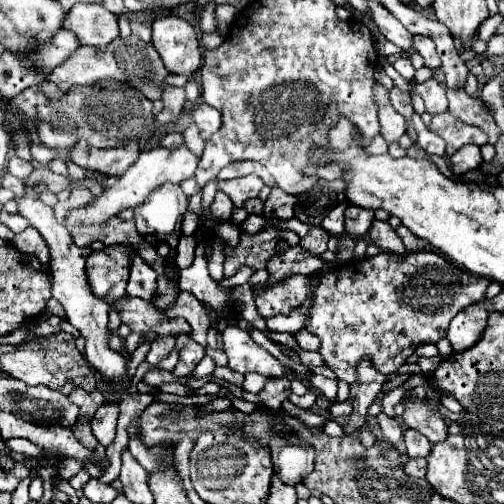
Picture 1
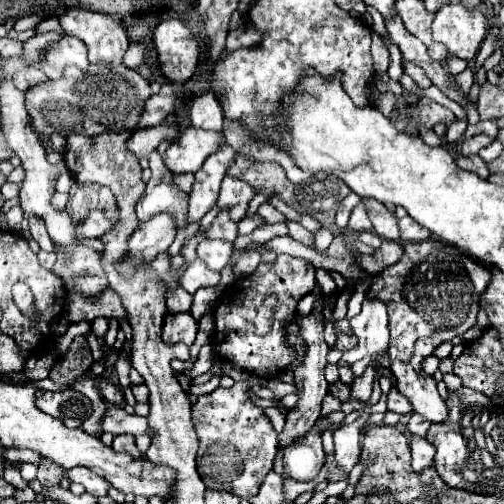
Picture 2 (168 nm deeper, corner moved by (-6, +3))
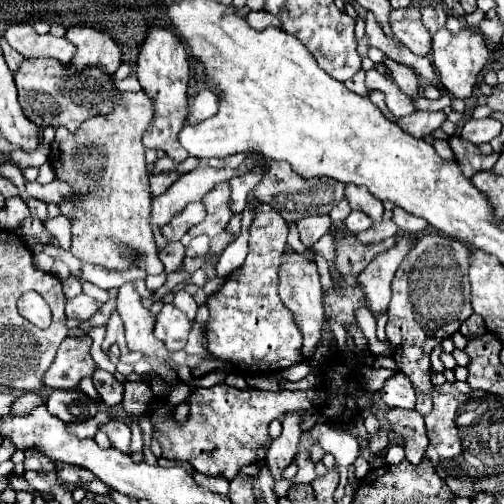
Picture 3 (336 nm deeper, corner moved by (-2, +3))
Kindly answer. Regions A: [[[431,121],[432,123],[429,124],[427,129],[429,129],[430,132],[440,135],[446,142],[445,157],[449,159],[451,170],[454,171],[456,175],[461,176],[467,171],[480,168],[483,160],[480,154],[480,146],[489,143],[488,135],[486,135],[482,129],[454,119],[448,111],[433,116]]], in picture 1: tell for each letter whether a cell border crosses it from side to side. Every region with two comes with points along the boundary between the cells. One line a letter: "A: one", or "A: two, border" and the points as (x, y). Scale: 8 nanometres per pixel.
A: two, border (479, 146), (473, 143), (463, 144), (448, 158)

